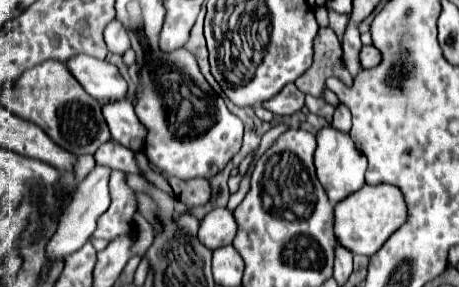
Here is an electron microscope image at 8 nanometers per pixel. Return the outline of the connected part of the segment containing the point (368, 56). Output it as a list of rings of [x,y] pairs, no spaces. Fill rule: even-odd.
[[[373,46],[361,48],[361,54],[359,54],[361,68],[373,68],[373,64],[377,64],[377,60],[381,60],[381,54],[377,52],[377,48],[373,48]]]

